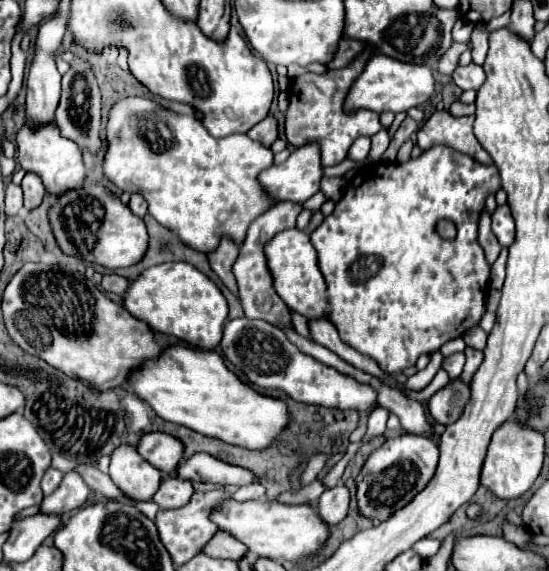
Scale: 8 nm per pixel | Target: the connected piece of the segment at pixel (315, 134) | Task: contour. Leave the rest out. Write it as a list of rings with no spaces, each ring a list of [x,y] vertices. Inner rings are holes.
[[[365,43],[365,49],[343,69],[317,73],[305,73],[291,81],[289,89],[289,109],[285,113],[285,135],[293,147],[303,147],[307,143],[317,143],[321,147],[321,165],[337,165],[347,157],[351,143],[361,135],[375,135],[381,131],[379,113],[369,109],[357,109],[353,113],[345,113],[345,99],[353,81],[363,73],[369,57],[373,55],[373,47]]]

